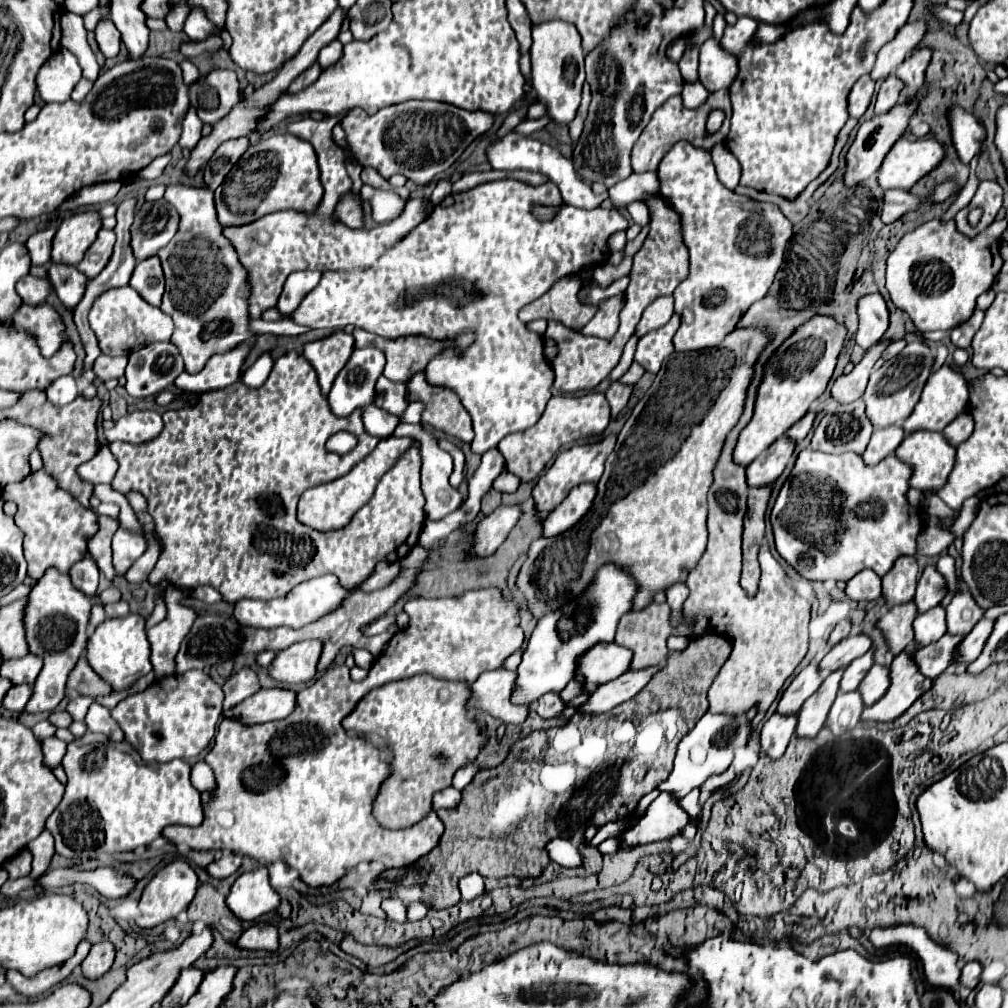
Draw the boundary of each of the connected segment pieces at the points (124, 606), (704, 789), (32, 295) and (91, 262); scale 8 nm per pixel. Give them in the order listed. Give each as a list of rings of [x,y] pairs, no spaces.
[[[119,599],[117,603],[105,605],[105,613],[107,613],[107,617],[123,617],[123,615],[129,615],[131,609],[129,609],[129,603],[125,599]]]
[[[729,767],[725,773],[719,773],[715,777],[709,777],[709,781],[705,781],[705,785],[701,785],[701,793],[709,793],[713,789],[719,789],[719,787],[727,785],[733,777],[735,777],[735,769]]]
[[[25,275],[17,283],[17,293],[21,295],[23,303],[27,305],[39,305],[43,303],[49,293],[53,291],[51,281],[47,277],[35,277],[35,275]]]
[[[101,229],[95,243],[89,247],[89,253],[85,253],[83,261],[77,265],[81,273],[87,275],[87,279],[93,279],[101,273],[101,269],[107,265],[115,245],[115,233],[111,229]]]

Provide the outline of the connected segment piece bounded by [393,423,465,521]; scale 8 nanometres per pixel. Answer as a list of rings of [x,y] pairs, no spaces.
[[[399,423],[395,433],[395,437],[415,437],[421,441],[421,455],[423,455],[423,467],[421,467],[421,489],[425,495],[425,515],[427,519],[441,519],[447,513],[455,511],[465,497],[459,493],[459,489],[453,489],[449,485],[449,475],[453,473],[453,459],[451,455],[440,449],[438,441],[432,433],[429,433],[421,425],[409,425],[409,423]]]

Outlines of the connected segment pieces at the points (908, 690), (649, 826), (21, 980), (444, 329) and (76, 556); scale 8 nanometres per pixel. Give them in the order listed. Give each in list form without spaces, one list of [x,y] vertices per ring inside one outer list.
[[[899,653],[889,667],[891,685],[885,695],[871,707],[865,707],[861,713],[861,721],[877,721],[889,723],[901,717],[915,699],[919,699],[929,687],[931,679],[923,677],[917,665],[911,659],[911,653]]]
[[[661,793],[649,807],[639,823],[623,835],[623,845],[639,845],[651,841],[671,839],[689,823],[689,813],[679,805],[673,793]]]
[[[83,941],[79,947],[77,947],[77,953],[65,961],[65,965],[57,967],[57,969],[45,969],[45,973],[37,973],[37,977],[25,977],[17,971],[7,971],[7,981],[13,985],[13,989],[25,997],[35,997],[35,995],[41,995],[45,991],[49,991],[53,985],[61,983],[65,977],[69,977],[69,973],[87,957],[91,949],[91,943],[89,941]]]
[[[491,181],[463,193],[447,195],[433,213],[411,229],[403,239],[391,245],[373,265],[353,271],[325,271],[319,285],[301,301],[291,315],[295,323],[317,329],[339,329],[345,325],[363,327],[383,337],[423,335],[431,339],[451,339],[463,331],[475,331],[477,339],[465,353],[447,351],[429,361],[425,373],[431,385],[455,389],[463,407],[473,419],[473,453],[483,455],[487,449],[513,433],[523,431],[539,421],[551,399],[553,369],[545,359],[543,337],[527,329],[517,319],[517,311],[529,301],[541,297],[559,277],[581,271],[587,263],[605,263],[607,239],[619,229],[627,229],[627,219],[617,209],[579,209],[563,207],[553,221],[541,223],[531,215],[531,205],[561,205],[561,193],[551,181],[529,187],[517,181]]]
[[[43,469],[29,473],[23,481],[9,483],[3,491],[5,499],[17,503],[15,523],[25,533],[23,549],[29,563],[29,575],[39,579],[47,567],[57,567],[61,573],[67,573],[77,561],[87,557],[87,543],[99,531],[97,513],[77,503],[69,493],[57,487],[53,477]]]

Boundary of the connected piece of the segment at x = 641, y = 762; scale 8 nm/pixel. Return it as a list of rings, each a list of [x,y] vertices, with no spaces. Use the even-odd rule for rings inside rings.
[[[721,635],[697,637],[689,643],[685,651],[671,653],[665,661],[665,669],[653,675],[651,681],[645,685],[645,689],[641,689],[641,693],[637,693],[637,697],[633,697],[631,701],[619,705],[611,713],[599,715],[575,713],[564,726],[556,728],[556,735],[551,743],[556,750],[556,763],[543,765],[543,753],[547,745],[541,743],[541,733],[531,733],[527,739],[515,743],[501,765],[493,769],[483,769],[473,777],[473,781],[463,789],[463,799],[455,809],[439,811],[439,817],[445,825],[445,833],[439,845],[413,865],[401,869],[385,869],[379,875],[379,881],[397,883],[409,871],[421,871],[425,873],[423,891],[431,895],[429,897],[431,907],[447,909],[461,899],[459,879],[463,879],[471,871],[495,879],[507,875],[539,877],[541,871],[549,865],[549,857],[545,849],[549,841],[557,837],[571,839],[577,831],[583,833],[591,825],[599,829],[609,821],[631,819],[635,815],[641,797],[645,797],[649,791],[653,791],[659,783],[663,783],[669,777],[673,769],[677,743],[681,741],[681,737],[685,737],[685,733],[689,733],[689,729],[693,729],[697,717],[701,717],[701,713],[707,711],[707,689],[713,683],[713,677],[721,669],[723,661],[729,657],[729,653],[731,653],[731,641],[727,637]],[[631,725],[635,727],[635,735],[631,739],[613,741],[613,733],[617,729],[627,729]]]

